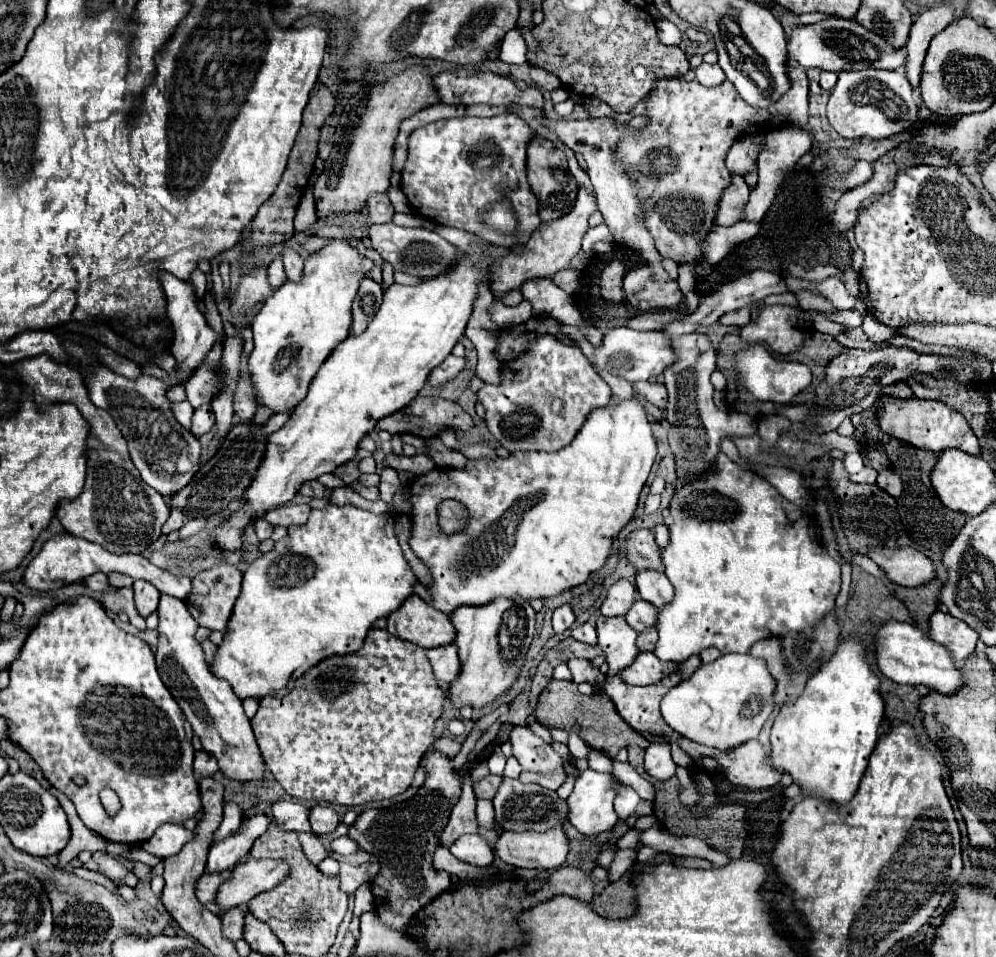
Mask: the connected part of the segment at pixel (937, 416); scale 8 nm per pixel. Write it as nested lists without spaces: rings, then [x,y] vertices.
[[[881,396],[879,408],[877,408],[877,422],[885,434],[901,442],[907,442],[915,448],[923,448],[931,452],[943,452],[947,448],[957,448],[973,456],[979,454],[979,442],[973,430],[969,428],[969,424],[965,422],[965,418],[959,412],[935,400],[919,400],[919,398],[901,400],[895,396]]]

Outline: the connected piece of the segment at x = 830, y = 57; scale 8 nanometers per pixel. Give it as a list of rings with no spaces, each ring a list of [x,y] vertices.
[[[831,18],[809,26],[799,26],[791,38],[787,40],[789,58],[797,60],[805,70],[819,68],[827,72],[841,70],[867,70],[867,68],[883,68],[883,70],[899,70],[905,64],[905,48],[893,48],[885,38],[865,30],[861,24],[851,22],[847,18]]]

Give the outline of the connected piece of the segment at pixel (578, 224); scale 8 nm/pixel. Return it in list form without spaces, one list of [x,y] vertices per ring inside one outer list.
[[[579,188],[579,198],[569,214],[559,220],[543,222],[531,236],[529,244],[525,244],[523,252],[511,252],[493,262],[493,270],[489,270],[489,290],[495,294],[505,294],[511,290],[519,290],[521,284],[533,278],[551,278],[563,268],[569,268],[571,258],[579,252],[581,240],[589,228],[589,218],[597,212],[597,200],[583,188]]]

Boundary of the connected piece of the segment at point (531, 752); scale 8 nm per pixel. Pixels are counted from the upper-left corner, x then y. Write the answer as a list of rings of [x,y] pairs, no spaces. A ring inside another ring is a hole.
[[[515,726],[511,730],[509,742],[523,770],[553,772],[563,768],[561,756],[549,744],[545,744],[539,736],[535,736],[529,726]]]

